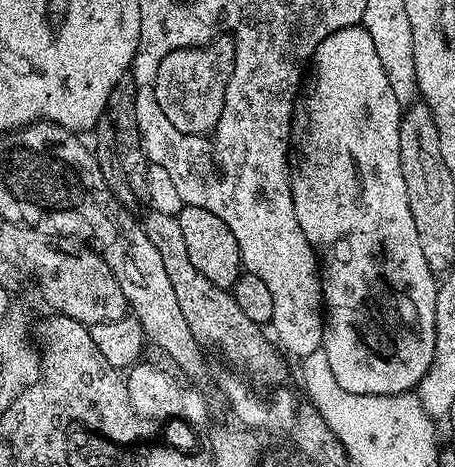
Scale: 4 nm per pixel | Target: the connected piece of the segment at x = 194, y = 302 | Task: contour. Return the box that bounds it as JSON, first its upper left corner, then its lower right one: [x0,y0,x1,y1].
[143,210,291,385]

